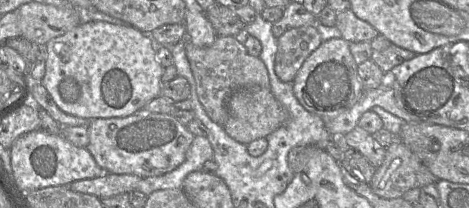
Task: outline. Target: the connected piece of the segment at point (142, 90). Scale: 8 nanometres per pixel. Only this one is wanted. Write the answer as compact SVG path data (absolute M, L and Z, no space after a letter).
M105 21L79 23L63 35L51 39L46 47L47 60L42 84L66 114L86 120L128 117L160 94L164 68L156 57L157 45L151 36L130 24L119 25Z

